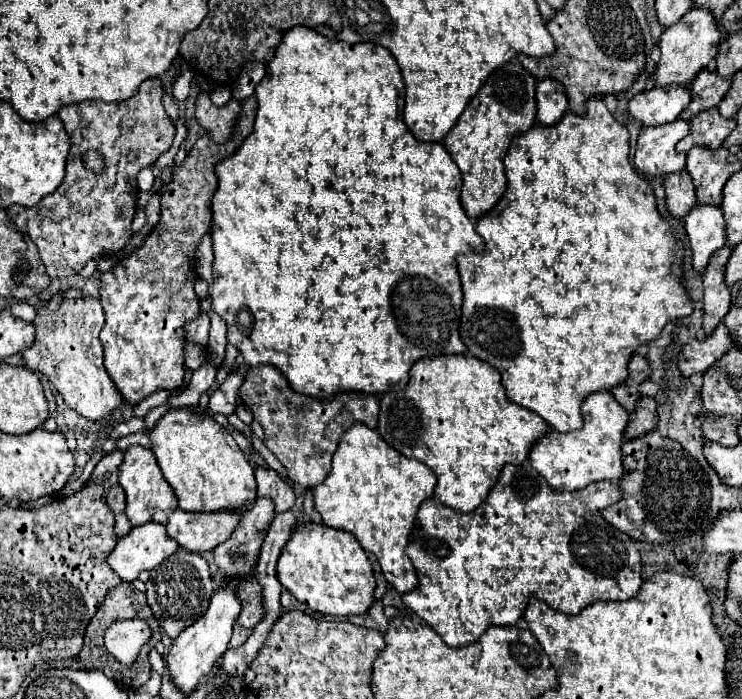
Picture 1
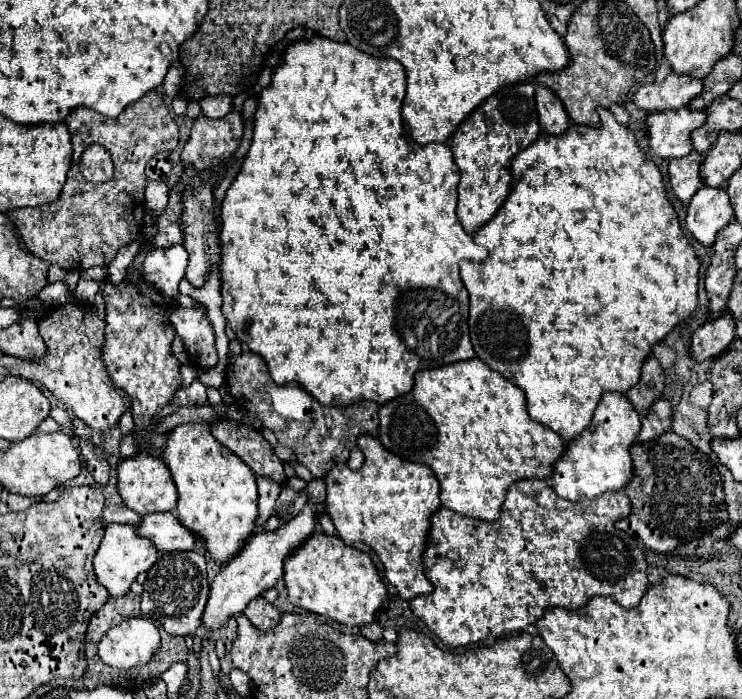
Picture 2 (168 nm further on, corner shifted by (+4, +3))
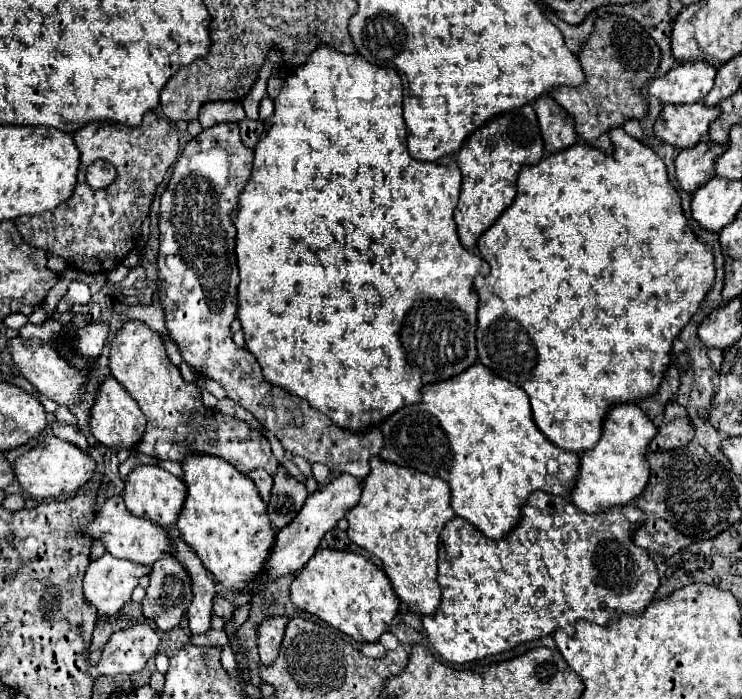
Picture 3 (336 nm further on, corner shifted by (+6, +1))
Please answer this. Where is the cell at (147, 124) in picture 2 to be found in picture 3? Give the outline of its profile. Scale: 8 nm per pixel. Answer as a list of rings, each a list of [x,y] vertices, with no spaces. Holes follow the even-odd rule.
[[[151,110],[143,116],[139,128],[127,128],[125,124],[111,124],[105,120],[79,128],[73,140],[81,152],[81,164],[71,198],[49,212],[19,216],[13,222],[27,244],[65,258],[65,262],[77,270],[103,274],[121,264],[121,258],[139,244],[141,224],[149,214],[153,194],[163,182],[169,166],[177,160],[179,136],[177,130],[169,126],[169,120],[159,118]],[[99,158],[109,160],[117,168],[117,178],[111,186],[93,190],[85,182],[85,170]]]

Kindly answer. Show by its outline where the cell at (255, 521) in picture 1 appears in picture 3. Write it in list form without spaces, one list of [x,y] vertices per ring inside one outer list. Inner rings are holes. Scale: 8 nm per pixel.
[[[253,470],[251,474],[249,474],[249,478],[255,482],[255,486],[257,486],[257,490],[259,490],[259,494],[261,494],[261,498],[267,502],[269,498],[271,498],[271,488],[273,488],[273,478],[265,472],[265,470]]]

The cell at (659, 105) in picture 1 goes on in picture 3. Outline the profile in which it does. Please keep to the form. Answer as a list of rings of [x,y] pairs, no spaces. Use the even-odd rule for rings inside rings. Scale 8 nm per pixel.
[[[685,62],[649,86],[649,94],[661,104],[693,104],[701,102],[713,88],[715,68],[705,62]]]

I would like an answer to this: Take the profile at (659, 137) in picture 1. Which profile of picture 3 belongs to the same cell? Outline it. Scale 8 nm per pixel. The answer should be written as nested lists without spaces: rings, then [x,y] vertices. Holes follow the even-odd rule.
[[[703,102],[687,104],[687,106],[663,106],[653,130],[655,136],[671,144],[677,150],[687,150],[699,144],[699,140],[707,134],[709,124],[721,114],[719,106],[705,106]]]

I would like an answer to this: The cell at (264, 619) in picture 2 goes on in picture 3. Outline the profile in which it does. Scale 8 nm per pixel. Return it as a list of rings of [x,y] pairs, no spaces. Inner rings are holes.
[[[271,616],[257,626],[257,648],[259,648],[259,658],[263,664],[275,662],[287,622],[289,618],[285,616]]]

